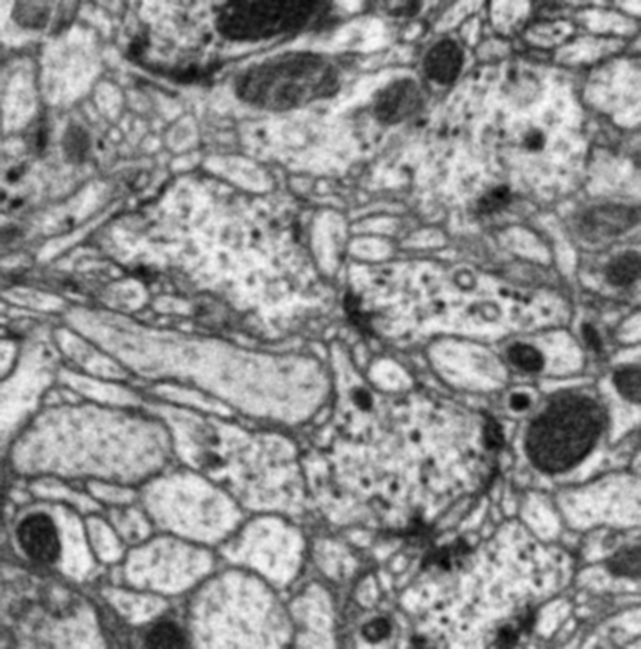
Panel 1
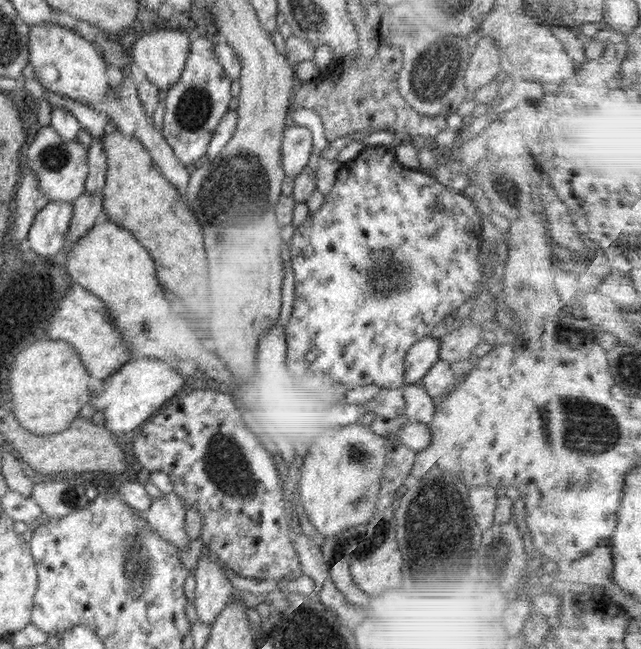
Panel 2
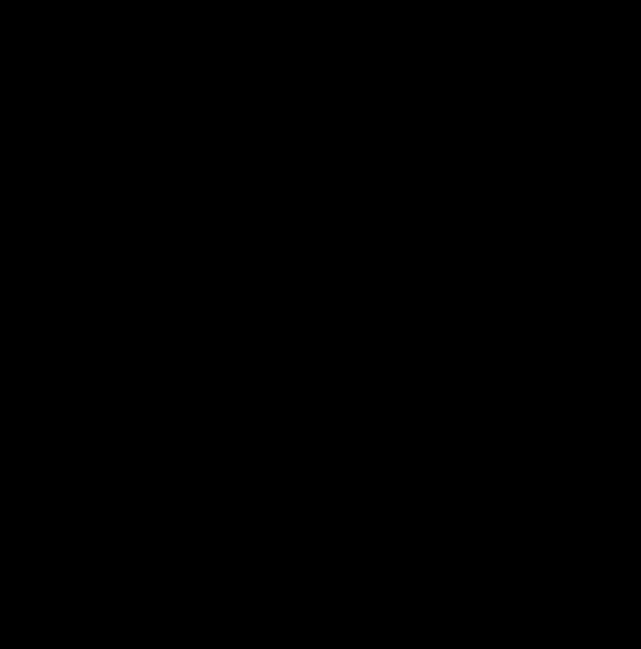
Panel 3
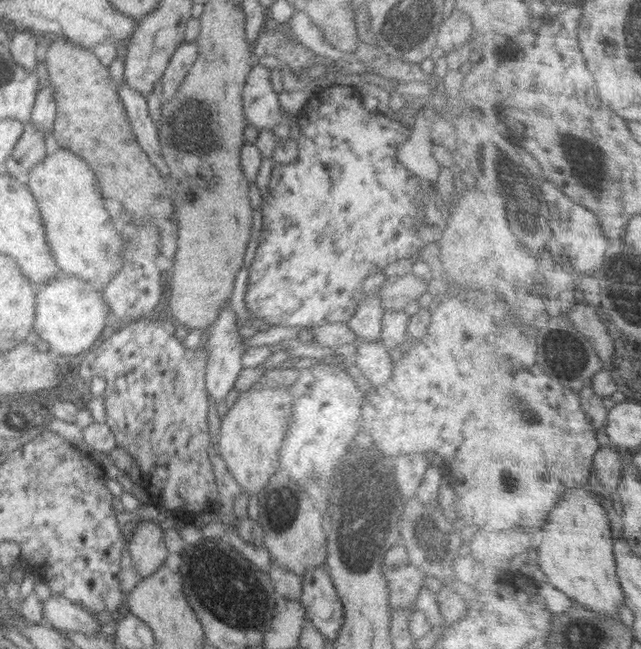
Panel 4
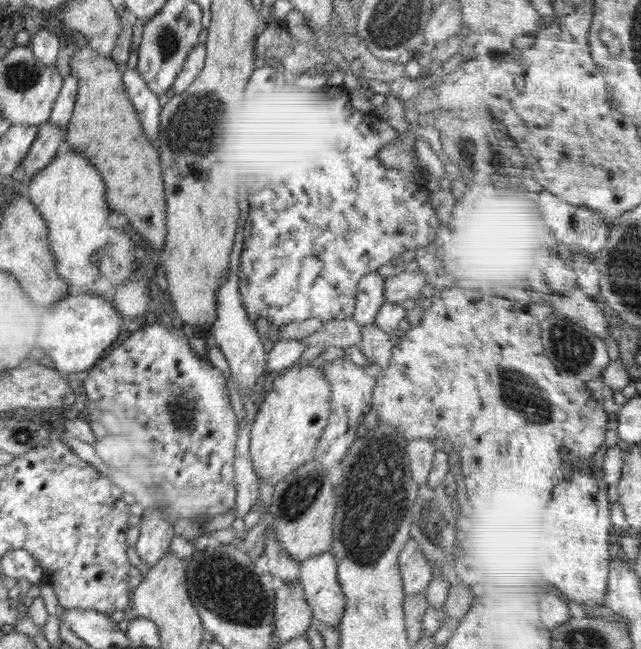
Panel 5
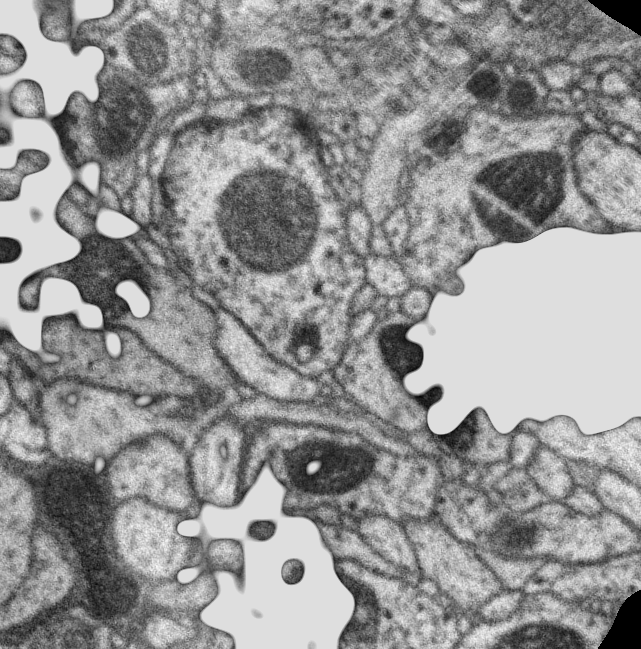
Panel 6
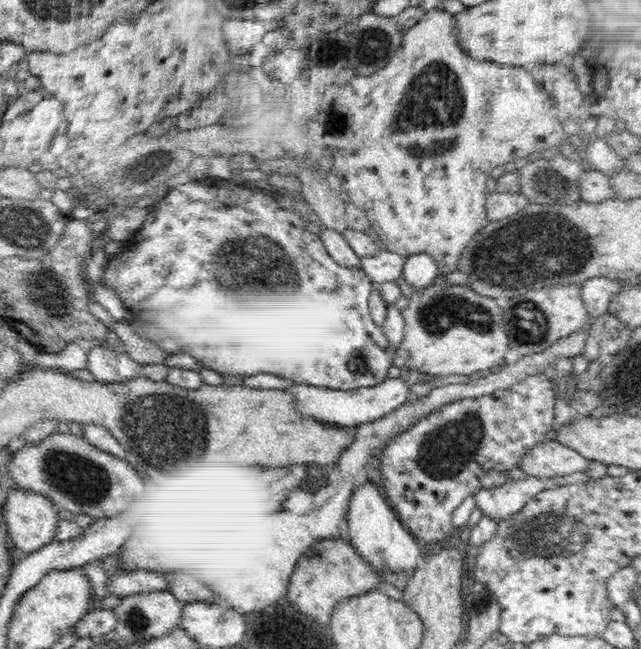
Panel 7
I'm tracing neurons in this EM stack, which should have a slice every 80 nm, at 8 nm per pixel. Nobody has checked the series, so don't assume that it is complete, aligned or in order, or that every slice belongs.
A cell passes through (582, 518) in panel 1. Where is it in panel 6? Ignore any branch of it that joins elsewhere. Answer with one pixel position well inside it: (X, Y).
(447, 561)

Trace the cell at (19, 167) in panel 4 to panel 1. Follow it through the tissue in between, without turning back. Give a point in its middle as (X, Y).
(133, 526)

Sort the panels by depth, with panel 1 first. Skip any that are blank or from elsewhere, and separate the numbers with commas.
1, 4, 5, 2, 7, 6

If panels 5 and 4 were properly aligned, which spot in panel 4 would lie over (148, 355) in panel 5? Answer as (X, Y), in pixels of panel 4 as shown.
(138, 345)

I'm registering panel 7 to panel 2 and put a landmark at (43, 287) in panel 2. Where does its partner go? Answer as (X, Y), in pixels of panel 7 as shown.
(276, 634)

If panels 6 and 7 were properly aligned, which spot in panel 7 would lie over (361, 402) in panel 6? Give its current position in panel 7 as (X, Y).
(438, 376)

